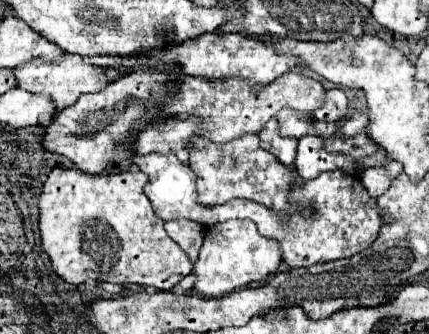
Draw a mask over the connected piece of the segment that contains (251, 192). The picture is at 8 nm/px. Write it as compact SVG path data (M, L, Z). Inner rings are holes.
M244 134L238 136L230 142L224 144L214 144L208 142L200 136L192 136L188 140L188 150L190 150L190 168L198 176L196 180L196 190L198 190L198 204L202 206L220 206L226 204L234 198L246 198L258 204L268 206L276 214L292 216L292 214L302 214L302 216L312 216L314 206L312 204L296 204L288 198L290 190L294 186L300 186L302 180L296 172L296 168L288 170L282 166L274 154L268 154L258 146L258 136L256 134Z

